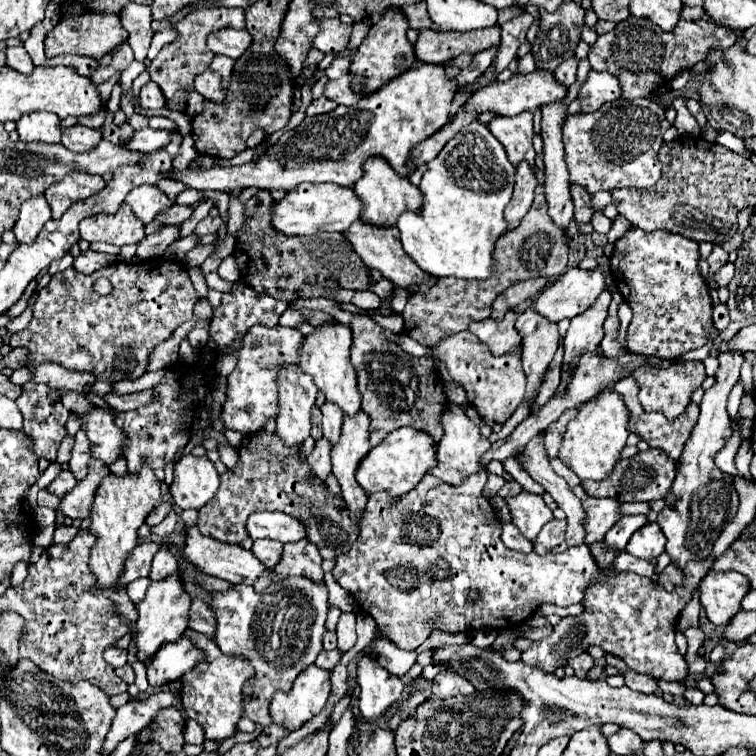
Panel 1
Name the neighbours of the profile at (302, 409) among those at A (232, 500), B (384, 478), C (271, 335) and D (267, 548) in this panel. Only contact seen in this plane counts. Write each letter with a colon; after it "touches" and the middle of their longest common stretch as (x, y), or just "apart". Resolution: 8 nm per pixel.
A: touches (283, 440)
B: apart
C: touches (276, 386)
D: apart

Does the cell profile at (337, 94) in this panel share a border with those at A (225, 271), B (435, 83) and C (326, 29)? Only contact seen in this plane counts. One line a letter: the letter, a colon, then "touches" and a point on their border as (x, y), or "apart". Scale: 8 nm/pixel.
A: apart
B: touches (350, 106)
C: apart

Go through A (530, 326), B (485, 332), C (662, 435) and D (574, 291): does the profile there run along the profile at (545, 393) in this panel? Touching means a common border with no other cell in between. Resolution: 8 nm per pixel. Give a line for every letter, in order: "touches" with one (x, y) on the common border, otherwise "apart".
A: touches (544, 378)
B: apart
C: apart
D: apart

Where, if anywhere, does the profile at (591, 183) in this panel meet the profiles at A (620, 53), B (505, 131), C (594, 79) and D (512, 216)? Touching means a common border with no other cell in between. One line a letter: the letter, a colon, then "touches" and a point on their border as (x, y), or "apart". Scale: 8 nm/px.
A: touches (634, 97)
B: apart
C: touches (600, 107)
D: apart

